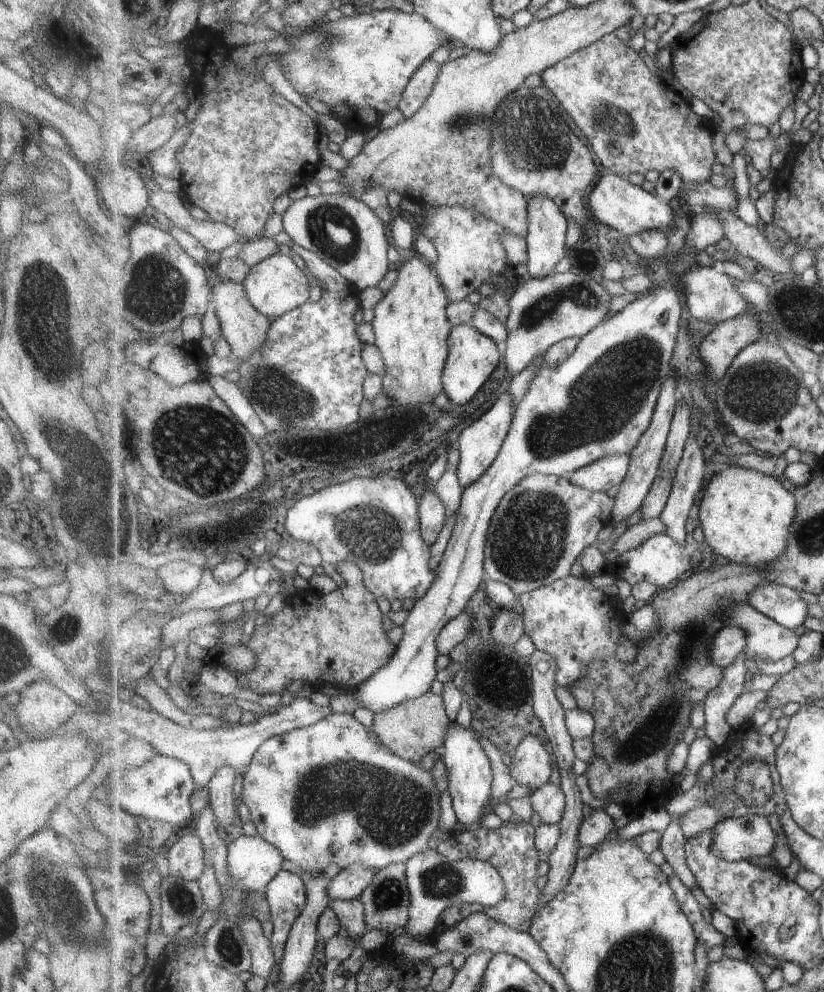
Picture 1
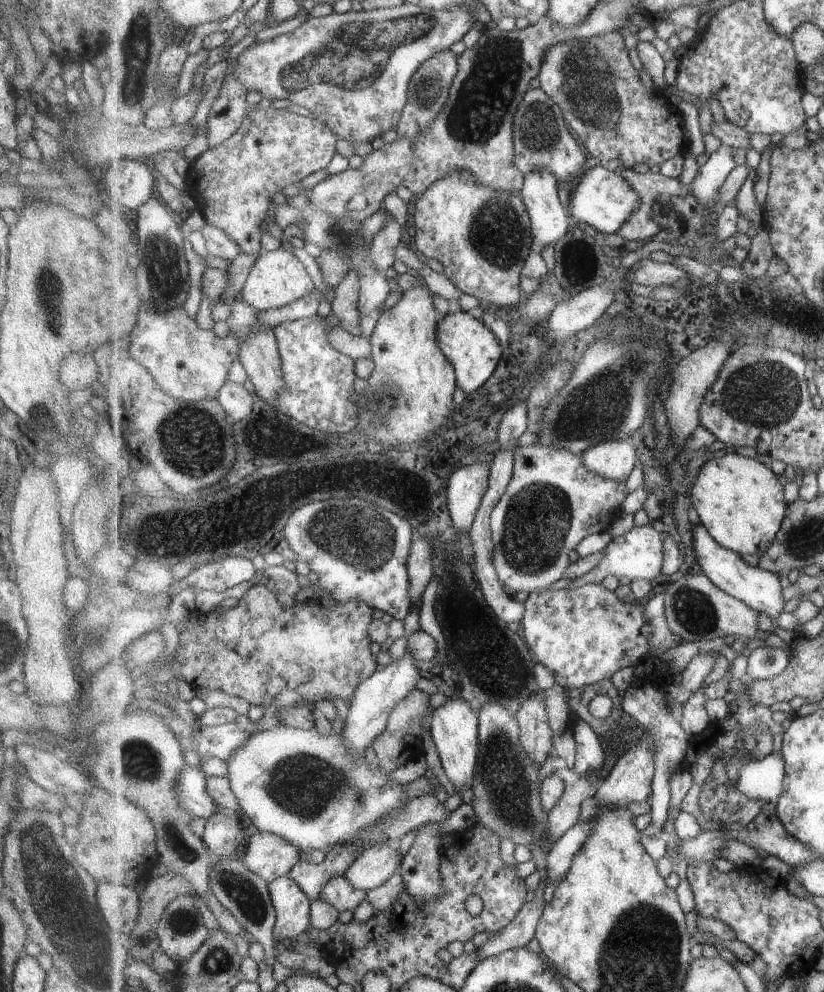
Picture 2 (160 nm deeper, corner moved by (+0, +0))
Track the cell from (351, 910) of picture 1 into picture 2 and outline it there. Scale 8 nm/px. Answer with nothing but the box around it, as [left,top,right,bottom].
[321,875,368,912]

